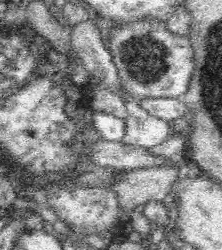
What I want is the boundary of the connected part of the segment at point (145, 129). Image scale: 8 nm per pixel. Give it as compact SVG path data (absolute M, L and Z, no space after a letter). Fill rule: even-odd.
M127 92L125 94L127 121L126 136L122 142L151 149L168 140L173 132L172 122L152 116Z

